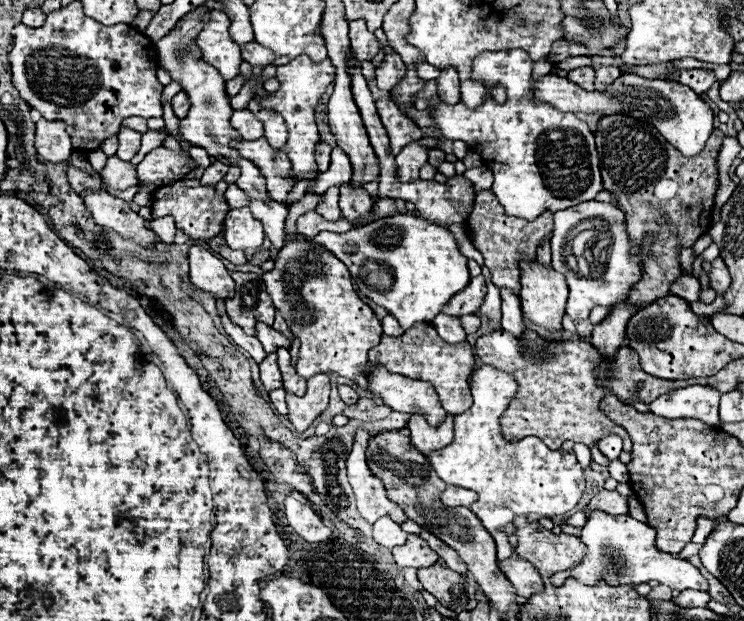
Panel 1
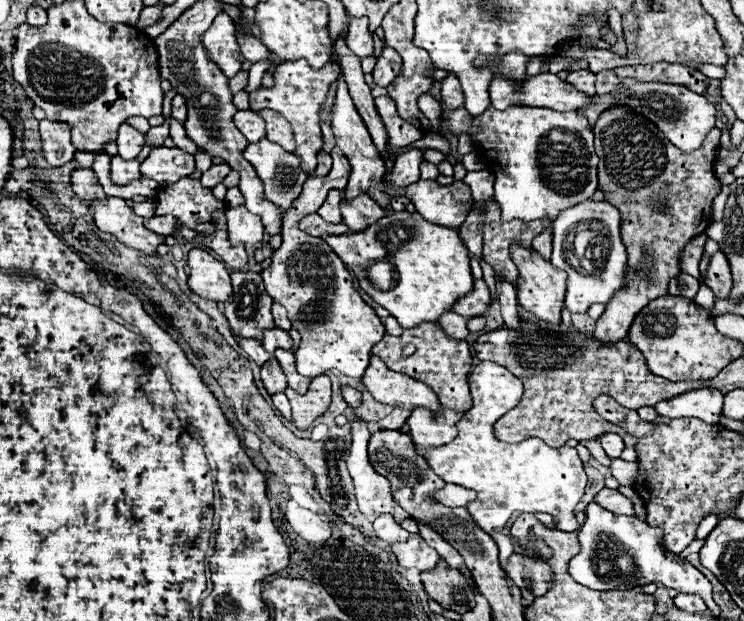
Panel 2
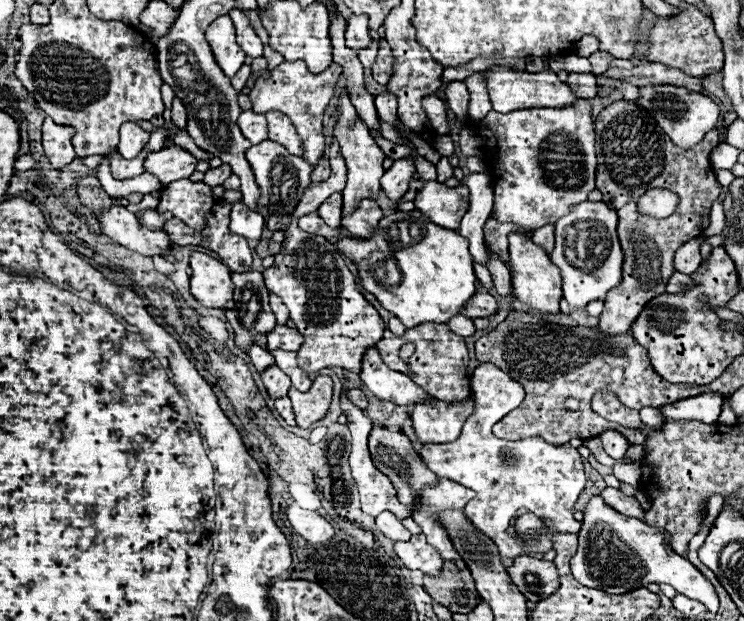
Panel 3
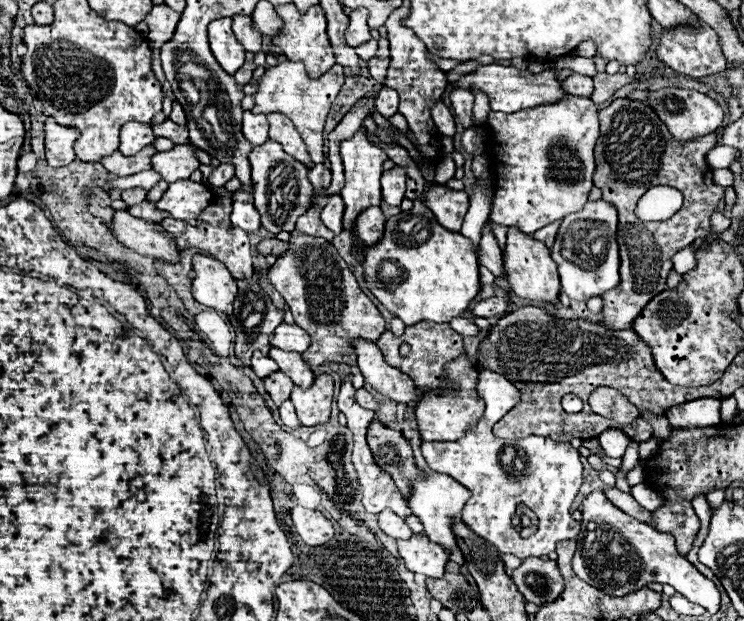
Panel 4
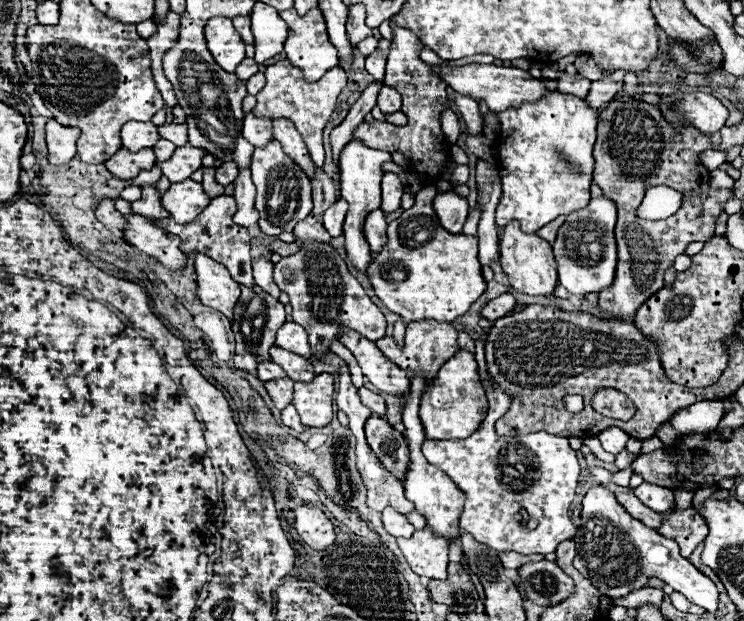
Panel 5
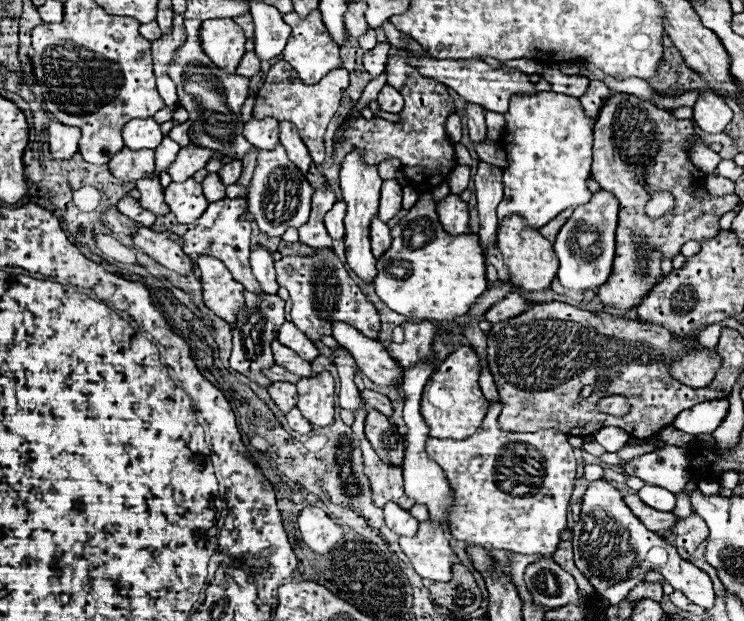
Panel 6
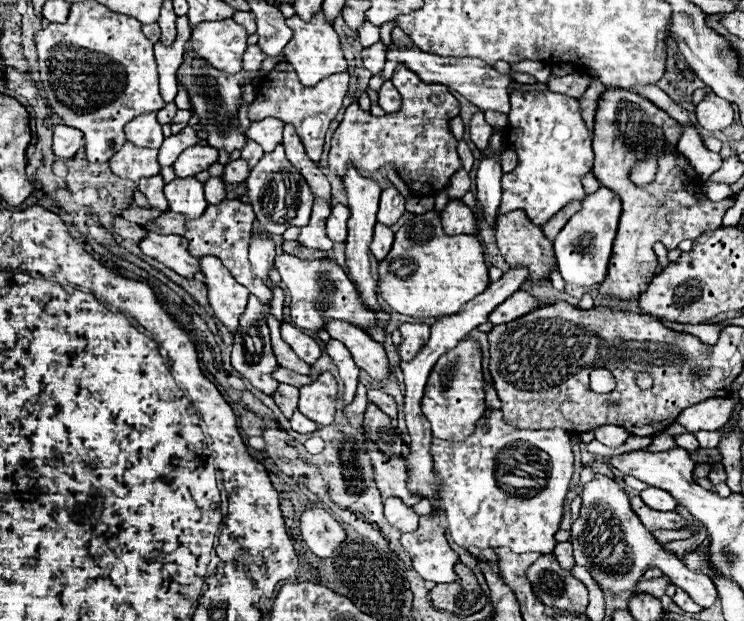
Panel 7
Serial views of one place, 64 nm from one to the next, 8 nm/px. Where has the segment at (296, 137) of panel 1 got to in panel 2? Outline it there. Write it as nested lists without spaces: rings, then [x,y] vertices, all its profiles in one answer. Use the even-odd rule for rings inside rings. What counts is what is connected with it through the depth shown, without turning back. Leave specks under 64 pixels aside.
[[[294,60],[294,62],[282,62],[274,70],[274,86],[272,88],[258,88],[250,92],[250,108],[254,112],[268,108],[280,112],[294,130],[296,150],[294,154],[302,160],[302,168],[306,172],[312,172],[316,168],[316,156],[322,150],[322,132],[320,132],[320,106],[326,102],[326,94],[330,90],[330,84],[338,78],[340,66],[330,62],[326,68],[312,70],[306,60]]]

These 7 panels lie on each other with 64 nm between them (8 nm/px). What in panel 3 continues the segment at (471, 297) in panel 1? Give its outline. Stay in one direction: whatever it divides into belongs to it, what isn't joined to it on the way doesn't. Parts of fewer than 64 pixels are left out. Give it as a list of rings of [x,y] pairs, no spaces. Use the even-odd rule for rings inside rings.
[[[478,286],[478,292],[466,302],[466,306],[462,308],[460,314],[468,316],[468,318],[488,318],[496,312],[498,312],[496,298],[492,294],[488,294],[484,286]]]

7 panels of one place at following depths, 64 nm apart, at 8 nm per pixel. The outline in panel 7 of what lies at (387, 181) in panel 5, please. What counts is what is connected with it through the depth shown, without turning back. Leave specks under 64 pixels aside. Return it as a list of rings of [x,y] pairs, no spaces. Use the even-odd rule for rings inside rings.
[[[394,186],[386,188],[380,196],[380,210],[378,210],[378,222],[392,226],[398,222],[398,218],[404,214],[404,202],[406,198],[398,194]]]

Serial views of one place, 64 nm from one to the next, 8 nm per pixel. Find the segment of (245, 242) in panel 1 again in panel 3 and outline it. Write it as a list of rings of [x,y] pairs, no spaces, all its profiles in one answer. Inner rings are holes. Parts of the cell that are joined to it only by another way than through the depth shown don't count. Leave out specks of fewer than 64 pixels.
[[[242,200],[232,204],[232,214],[230,214],[232,222],[230,222],[230,230],[246,236],[248,240],[258,240],[264,228],[264,218],[258,212],[252,212]]]

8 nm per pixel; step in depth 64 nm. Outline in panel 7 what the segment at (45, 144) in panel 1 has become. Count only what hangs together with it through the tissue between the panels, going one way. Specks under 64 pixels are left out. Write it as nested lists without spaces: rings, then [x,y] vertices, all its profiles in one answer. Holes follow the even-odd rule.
[[[58,124],[54,126],[54,154],[58,158],[72,158],[78,148],[82,146],[82,132],[78,132],[76,128]]]

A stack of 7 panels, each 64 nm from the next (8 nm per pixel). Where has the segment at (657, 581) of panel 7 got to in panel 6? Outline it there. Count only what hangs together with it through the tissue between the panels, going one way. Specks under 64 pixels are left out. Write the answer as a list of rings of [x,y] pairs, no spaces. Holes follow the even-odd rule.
[[[642,582],[636,588],[630,590],[630,594],[626,596],[628,602],[638,602],[642,598],[650,598],[650,600],[662,600],[664,592],[662,592],[662,582]]]

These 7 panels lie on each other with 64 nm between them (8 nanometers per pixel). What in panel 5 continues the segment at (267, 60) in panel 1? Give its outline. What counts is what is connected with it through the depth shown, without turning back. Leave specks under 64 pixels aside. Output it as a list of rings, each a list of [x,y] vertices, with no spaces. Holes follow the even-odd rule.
[[[236,16],[234,18],[234,28],[240,32],[240,36],[246,44],[254,44],[254,36],[250,32],[250,16]]]

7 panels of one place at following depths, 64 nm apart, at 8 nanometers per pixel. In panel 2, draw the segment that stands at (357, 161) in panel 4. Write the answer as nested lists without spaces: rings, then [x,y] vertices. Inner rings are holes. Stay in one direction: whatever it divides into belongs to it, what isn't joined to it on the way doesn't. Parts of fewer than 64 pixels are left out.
[[[344,76],[338,78],[338,88],[336,88],[336,102],[334,102],[334,108],[332,108],[334,116],[332,116],[332,130],[334,130],[334,136],[336,136],[336,146],[344,152],[344,156],[348,158],[350,166],[352,166],[352,172],[350,172],[350,180],[348,180],[348,186],[344,188],[344,198],[350,202],[354,200],[356,196],[360,194],[366,194],[372,186],[378,186],[386,174],[386,168],[384,168],[384,160],[378,152],[378,148],[374,146],[362,118],[358,116],[354,104],[352,104],[352,98],[348,94],[348,88],[346,88],[346,82],[344,82]]]

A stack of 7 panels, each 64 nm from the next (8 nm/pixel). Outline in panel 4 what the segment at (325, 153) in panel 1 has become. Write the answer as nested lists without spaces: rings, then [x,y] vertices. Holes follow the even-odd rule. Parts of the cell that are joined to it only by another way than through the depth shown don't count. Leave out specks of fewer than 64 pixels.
[[[316,164],[316,166],[308,172],[308,179],[314,190],[320,190],[320,192],[327,189],[332,182],[331,172],[324,164]]]

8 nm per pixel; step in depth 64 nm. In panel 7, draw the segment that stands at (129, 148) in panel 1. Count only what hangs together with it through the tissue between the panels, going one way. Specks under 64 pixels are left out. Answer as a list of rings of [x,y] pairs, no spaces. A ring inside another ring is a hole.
[[[156,112],[130,120],[124,126],[124,134],[126,134],[128,142],[142,146],[142,148],[160,148],[162,140],[164,140],[162,126],[156,120]]]

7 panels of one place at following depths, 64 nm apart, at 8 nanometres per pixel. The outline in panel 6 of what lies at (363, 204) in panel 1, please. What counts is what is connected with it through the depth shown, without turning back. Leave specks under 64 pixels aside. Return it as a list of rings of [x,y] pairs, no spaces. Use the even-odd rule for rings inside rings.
[[[378,216],[372,220],[372,226],[370,226],[370,238],[372,238],[372,254],[376,258],[380,258],[392,244],[392,236],[390,236],[390,228],[378,220]]]

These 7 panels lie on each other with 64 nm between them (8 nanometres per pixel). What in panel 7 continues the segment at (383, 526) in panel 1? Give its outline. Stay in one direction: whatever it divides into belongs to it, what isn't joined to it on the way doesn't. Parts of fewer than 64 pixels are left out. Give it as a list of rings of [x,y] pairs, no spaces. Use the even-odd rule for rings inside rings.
[[[392,496],[384,500],[384,516],[392,526],[400,528],[402,532],[414,532],[414,528],[418,528],[418,514],[400,498]]]

